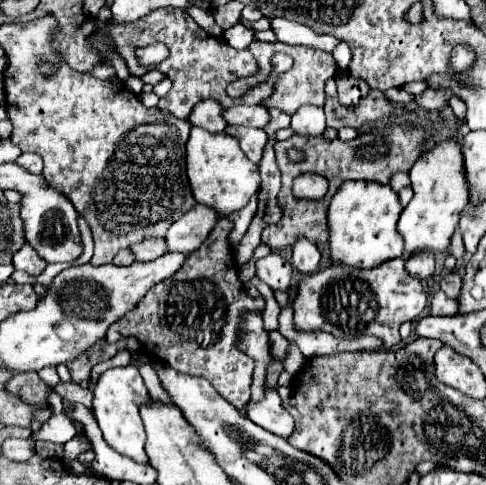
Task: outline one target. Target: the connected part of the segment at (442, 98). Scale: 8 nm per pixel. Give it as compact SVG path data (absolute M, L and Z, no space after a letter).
M426 89L416 97L416 103L428 111L442 111L452 97L454 93L450 93L450 89Z

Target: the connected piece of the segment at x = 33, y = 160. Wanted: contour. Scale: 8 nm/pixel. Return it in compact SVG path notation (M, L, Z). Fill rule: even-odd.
M22 153L22 155L16 159L16 163L18 163L20 167L24 167L26 171L30 171L30 173L36 173L36 175L42 173L42 157L36 155L36 153Z

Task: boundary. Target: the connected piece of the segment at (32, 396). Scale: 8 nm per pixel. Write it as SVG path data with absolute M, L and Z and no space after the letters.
M22 373L8 381L6 389L32 405L44 405L50 387L36 373Z

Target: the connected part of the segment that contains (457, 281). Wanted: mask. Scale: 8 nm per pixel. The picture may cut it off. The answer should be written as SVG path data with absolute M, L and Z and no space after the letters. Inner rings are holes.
M446 273L442 279L440 279L440 289L452 297L452 299L458 299L458 293L460 293L460 287L462 287L462 279L458 273Z

